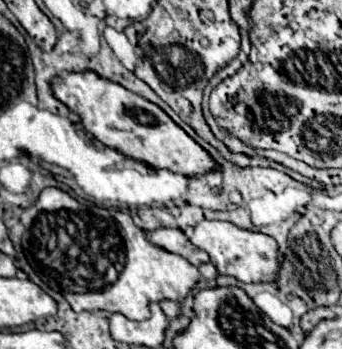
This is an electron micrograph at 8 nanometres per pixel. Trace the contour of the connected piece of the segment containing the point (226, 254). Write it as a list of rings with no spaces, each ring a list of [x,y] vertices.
[[[201,221],[189,231],[189,241],[211,257],[219,273],[237,277],[243,283],[273,283],[279,273],[279,247],[269,235],[239,229],[227,221]]]

